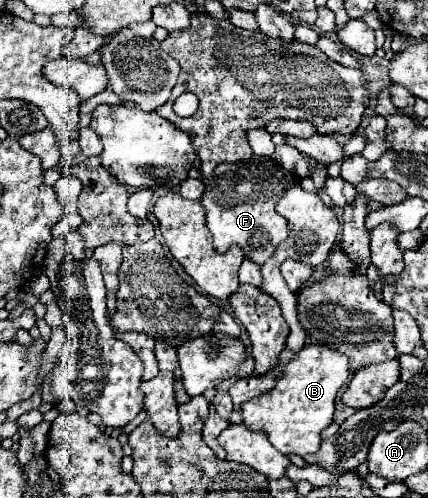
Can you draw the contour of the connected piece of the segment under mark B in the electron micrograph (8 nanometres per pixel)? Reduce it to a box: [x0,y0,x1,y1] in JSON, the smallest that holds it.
[243,344,349,454]

